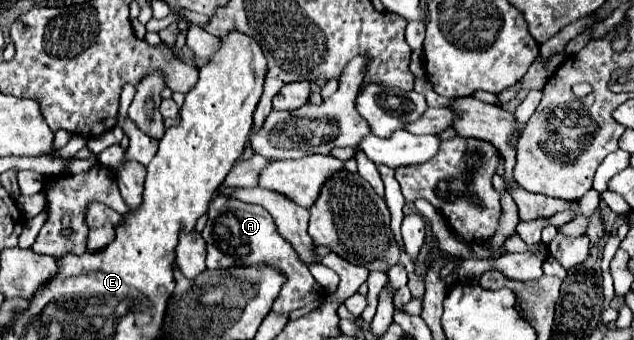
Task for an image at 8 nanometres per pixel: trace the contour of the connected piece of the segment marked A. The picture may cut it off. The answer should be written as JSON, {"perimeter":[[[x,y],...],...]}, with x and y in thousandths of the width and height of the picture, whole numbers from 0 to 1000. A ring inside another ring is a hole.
{"perimeter":[[[344,574],[331,597],[328,632],[331,644],[319,679],[319,697],[325,709],[328,791],[366,785],[366,779],[410,779],[410,774],[438,785],[451,809],[451,832],[445,838],[445,856],[432,885],[429,915],[435,921],[457,921],[508,874],[508,844],[492,815],[489,791],[470,768],[470,750],[454,721],[454,709],[442,697],[429,632],[413,603],[391,603],[391,597],[363,585],[356,574]]]}

